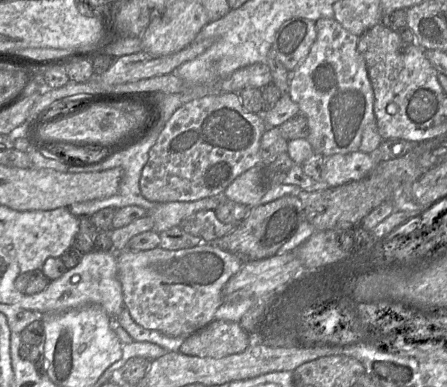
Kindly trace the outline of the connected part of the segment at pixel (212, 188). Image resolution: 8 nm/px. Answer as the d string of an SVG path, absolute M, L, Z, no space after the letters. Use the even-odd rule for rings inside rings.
M222 91L183 104L149 150L140 177L142 195L158 203L223 196L235 178L261 165L260 141L267 128L262 114L248 112L237 92Z

